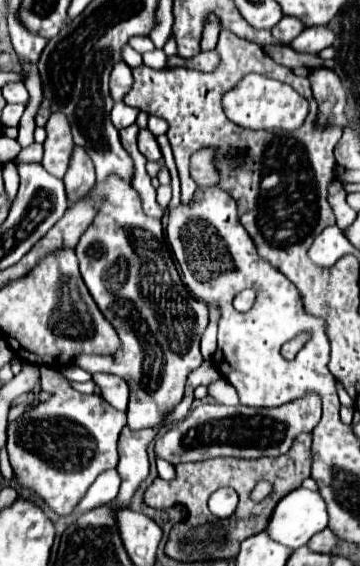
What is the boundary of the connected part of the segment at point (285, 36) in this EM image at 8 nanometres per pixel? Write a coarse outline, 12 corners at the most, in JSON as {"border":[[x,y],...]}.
{"border":[[285,16],[271,28],[277,42],[289,44],[305,26]]}

